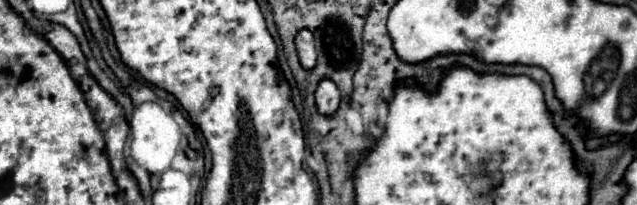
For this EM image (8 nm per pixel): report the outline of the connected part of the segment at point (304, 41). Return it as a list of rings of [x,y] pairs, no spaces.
[[[302,29],[296,35],[296,51],[306,69],[316,65],[316,49],[314,49],[314,35],[310,29]]]

